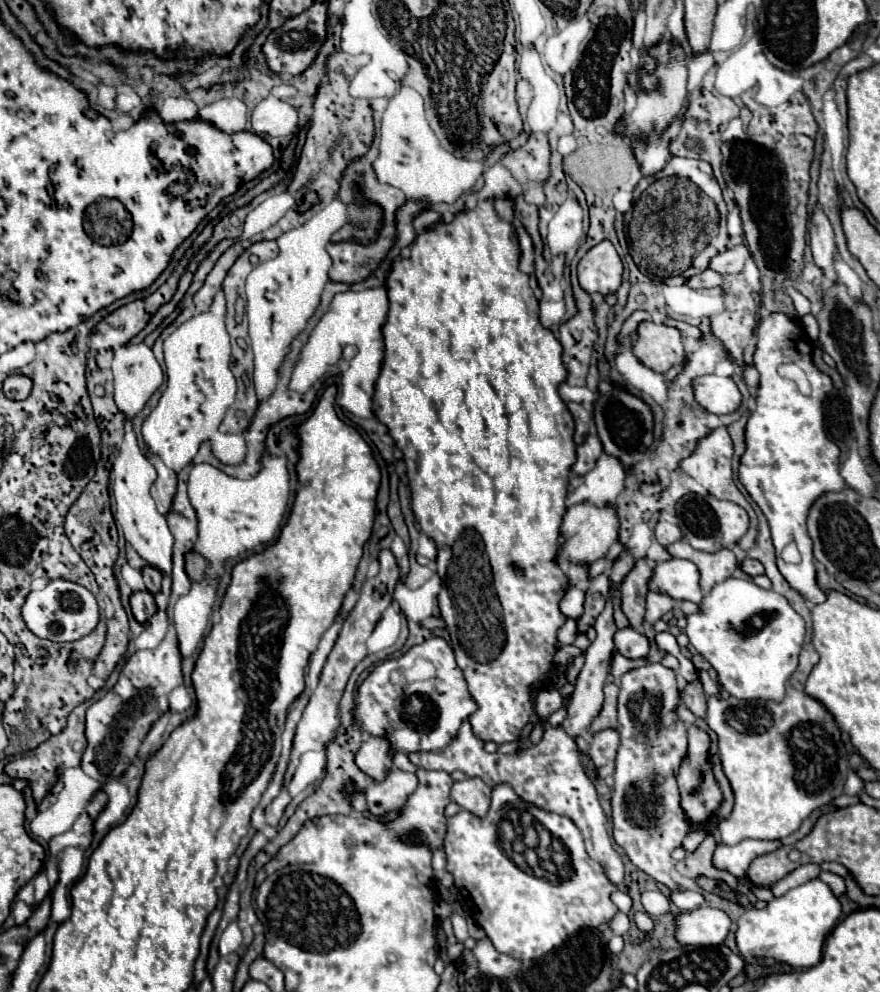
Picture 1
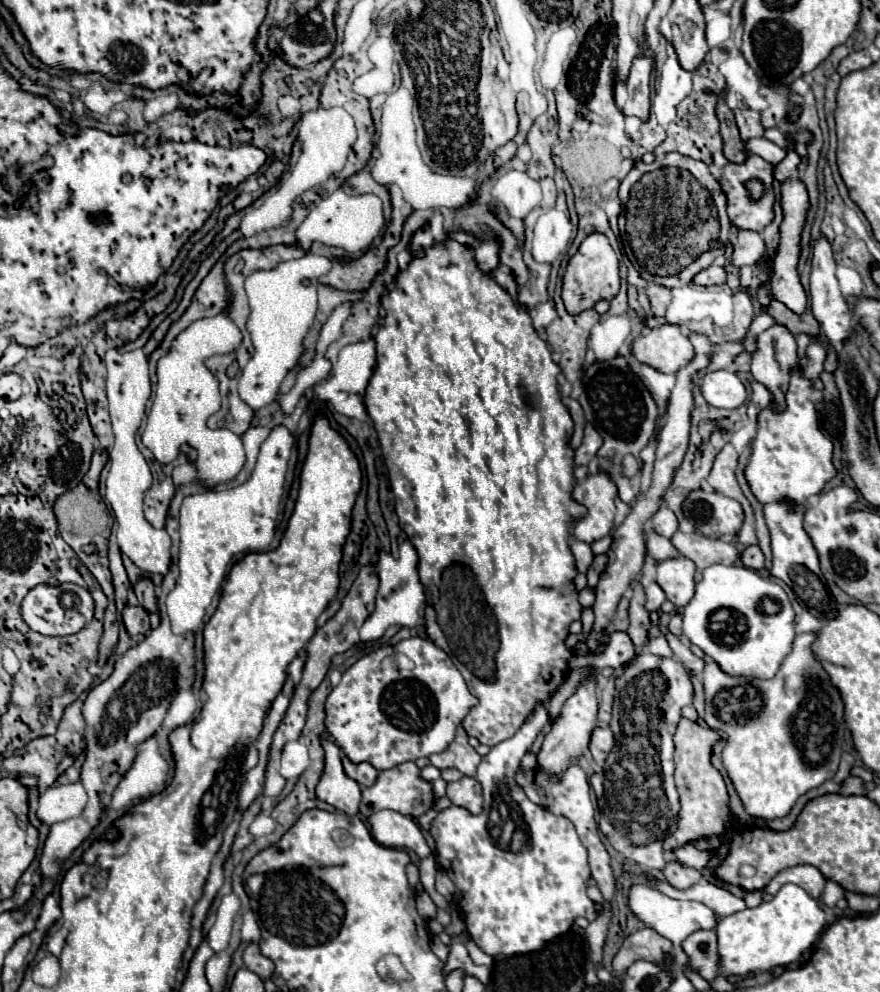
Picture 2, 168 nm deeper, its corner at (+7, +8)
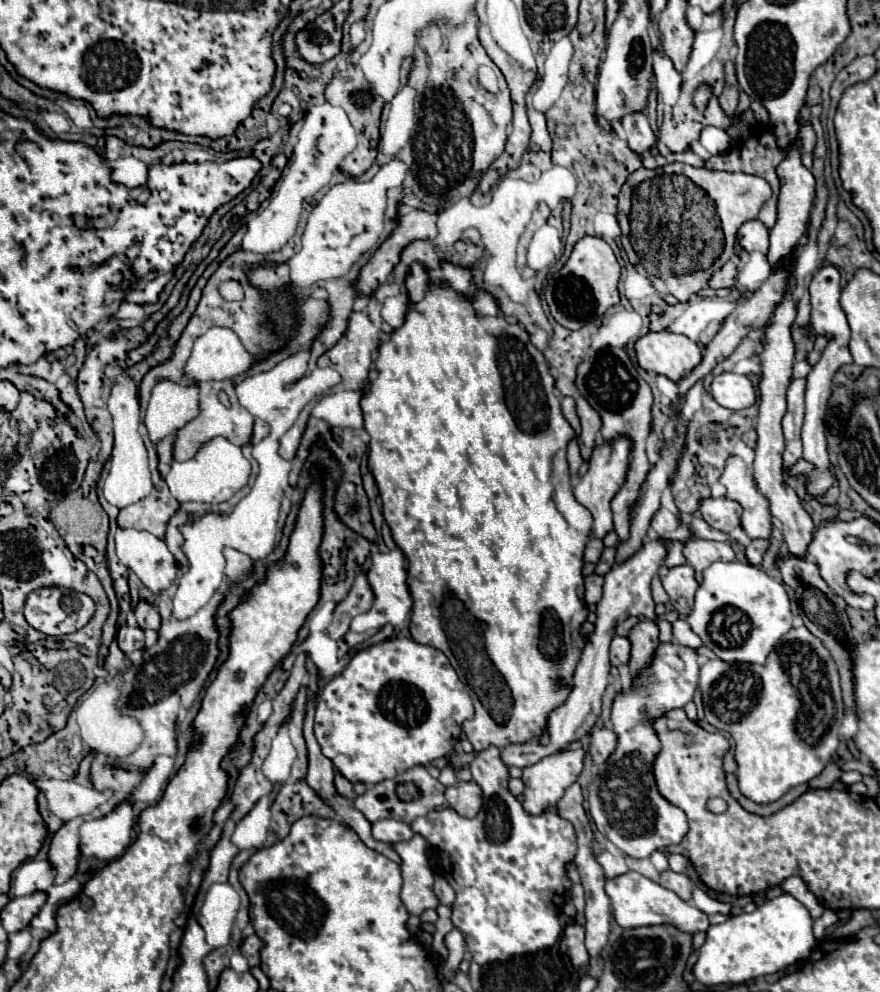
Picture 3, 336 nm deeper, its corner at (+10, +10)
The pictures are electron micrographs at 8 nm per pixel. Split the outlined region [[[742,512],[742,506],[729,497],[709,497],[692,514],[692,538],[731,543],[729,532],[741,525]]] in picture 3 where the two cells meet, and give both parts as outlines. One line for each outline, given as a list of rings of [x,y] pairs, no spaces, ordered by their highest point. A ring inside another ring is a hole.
[[[714,495],[701,502],[698,514],[714,530],[729,533],[741,525],[743,508],[735,500],[729,497],[718,497]]]
[[[698,511],[692,514],[693,519],[691,522],[691,534],[692,538],[705,539],[705,540],[714,540],[714,541],[728,541],[732,542],[729,538],[729,533],[720,532],[720,530],[714,530],[703,518],[701,514],[698,514]]]

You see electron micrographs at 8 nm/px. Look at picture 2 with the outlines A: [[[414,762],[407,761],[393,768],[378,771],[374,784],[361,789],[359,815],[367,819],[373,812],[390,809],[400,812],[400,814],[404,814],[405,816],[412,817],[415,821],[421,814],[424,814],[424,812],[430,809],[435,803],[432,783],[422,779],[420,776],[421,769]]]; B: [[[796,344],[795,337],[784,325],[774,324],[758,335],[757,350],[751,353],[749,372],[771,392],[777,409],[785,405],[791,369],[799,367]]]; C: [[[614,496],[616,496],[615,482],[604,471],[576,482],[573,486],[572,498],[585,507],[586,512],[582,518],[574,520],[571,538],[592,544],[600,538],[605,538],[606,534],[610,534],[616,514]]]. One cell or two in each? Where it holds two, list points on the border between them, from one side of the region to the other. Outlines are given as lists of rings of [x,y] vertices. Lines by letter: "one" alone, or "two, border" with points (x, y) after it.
A: one
B: one
C: one

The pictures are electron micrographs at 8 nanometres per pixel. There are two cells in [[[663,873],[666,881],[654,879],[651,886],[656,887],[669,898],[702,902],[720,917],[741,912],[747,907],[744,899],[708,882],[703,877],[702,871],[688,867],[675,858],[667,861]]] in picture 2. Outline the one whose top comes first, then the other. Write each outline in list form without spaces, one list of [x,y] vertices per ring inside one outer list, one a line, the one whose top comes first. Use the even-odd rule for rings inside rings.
[[[675,858],[672,861],[667,861],[663,873],[667,883],[678,890],[686,890],[690,886],[699,882],[703,875],[702,871],[696,868],[688,867],[685,864],[678,862]]]
[[[704,877],[686,890],[678,890],[667,881],[661,882],[655,879],[652,880],[651,886],[656,887],[669,898],[702,902],[720,917],[741,912],[747,907],[744,899],[735,896],[732,892],[728,892],[725,888],[708,882]]]

